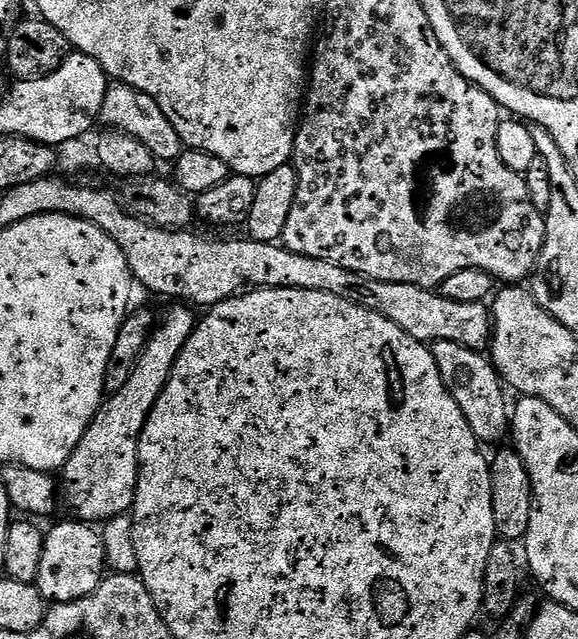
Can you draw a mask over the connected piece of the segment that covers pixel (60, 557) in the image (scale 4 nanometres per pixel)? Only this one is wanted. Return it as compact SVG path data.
M73 522L58 523L44 535L42 561L36 572L36 585L50 603L67 603L80 597L88 597L88 593L101 585L108 567L101 534L89 523Z

